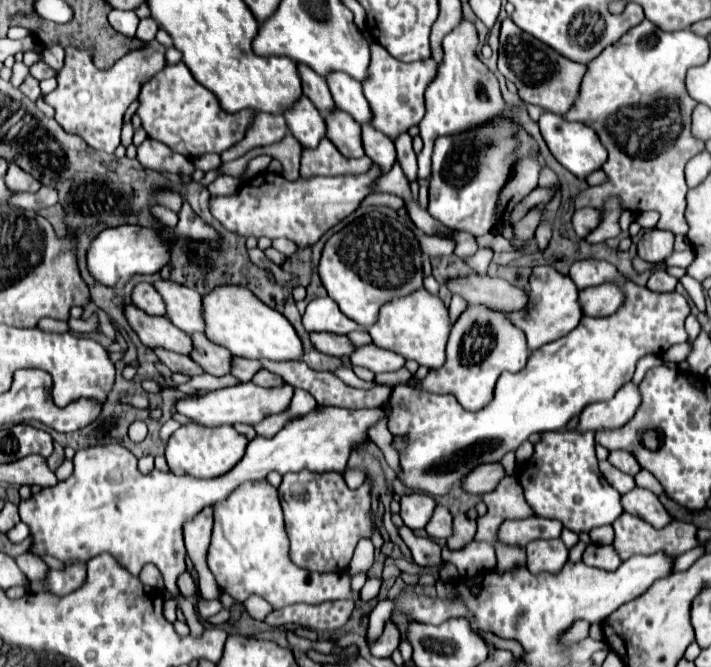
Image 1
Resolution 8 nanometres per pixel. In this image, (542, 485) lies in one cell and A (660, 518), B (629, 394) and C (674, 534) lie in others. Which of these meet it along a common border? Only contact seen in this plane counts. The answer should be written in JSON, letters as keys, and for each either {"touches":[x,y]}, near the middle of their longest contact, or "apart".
{"A":{"touches":[621,503]},"B":{"touches":[585,431]},"C":{"touches":[617,517]}}

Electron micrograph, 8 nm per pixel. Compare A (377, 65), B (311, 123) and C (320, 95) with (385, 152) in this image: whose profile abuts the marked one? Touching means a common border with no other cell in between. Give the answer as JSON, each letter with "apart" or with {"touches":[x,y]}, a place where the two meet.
{"A":{"touches":[381,131]},"B":"apart","C":"apart"}

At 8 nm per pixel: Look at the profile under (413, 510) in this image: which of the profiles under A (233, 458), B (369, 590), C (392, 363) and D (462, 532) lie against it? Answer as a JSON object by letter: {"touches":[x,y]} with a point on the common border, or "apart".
{"A":"apart","B":"apart","C":"apart","D":"apart"}

